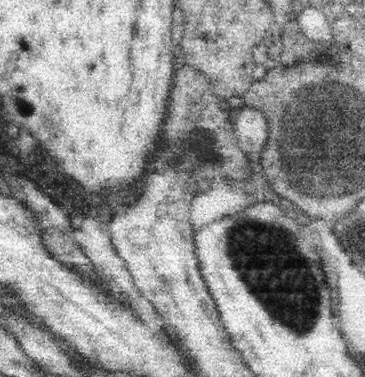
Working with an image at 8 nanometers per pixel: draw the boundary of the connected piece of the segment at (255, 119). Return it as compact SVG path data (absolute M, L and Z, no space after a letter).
M244 104L237 108L237 116L231 124L240 149L248 156L259 153L267 136L267 123L263 113Z

